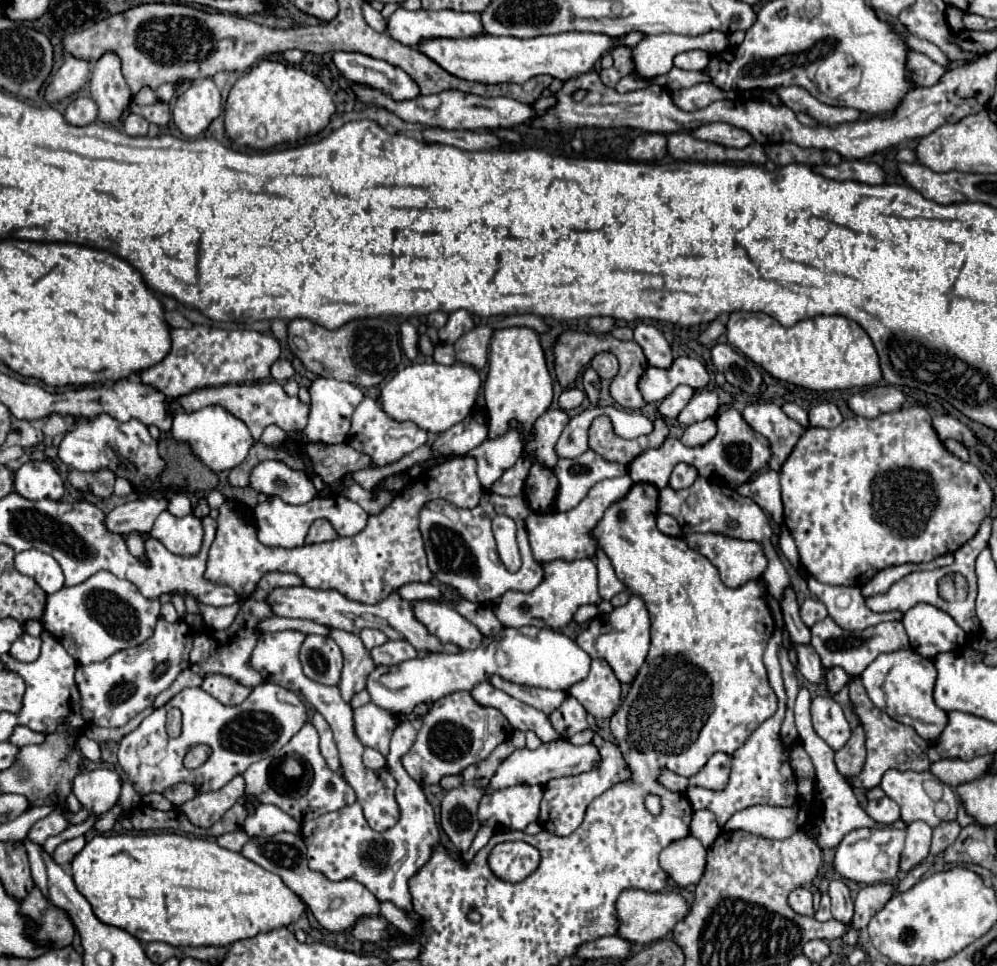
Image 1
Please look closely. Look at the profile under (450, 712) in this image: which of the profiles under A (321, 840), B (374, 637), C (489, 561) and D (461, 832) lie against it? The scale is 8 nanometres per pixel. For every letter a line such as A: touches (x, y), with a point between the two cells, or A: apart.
A: touches (410, 749)
B: apart
C: apart
D: touches (487, 756)

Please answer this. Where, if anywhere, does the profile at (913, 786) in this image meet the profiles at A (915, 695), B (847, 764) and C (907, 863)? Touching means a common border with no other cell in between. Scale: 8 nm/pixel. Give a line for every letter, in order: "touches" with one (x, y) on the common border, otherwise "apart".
A: apart
B: apart
C: touches (921, 820)

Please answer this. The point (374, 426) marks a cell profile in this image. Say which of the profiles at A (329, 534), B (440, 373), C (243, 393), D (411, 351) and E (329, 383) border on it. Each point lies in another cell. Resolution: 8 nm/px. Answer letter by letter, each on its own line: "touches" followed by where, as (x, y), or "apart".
A: apart
B: touches (402, 421)
C: apart
D: apart
E: touches (351, 417)

